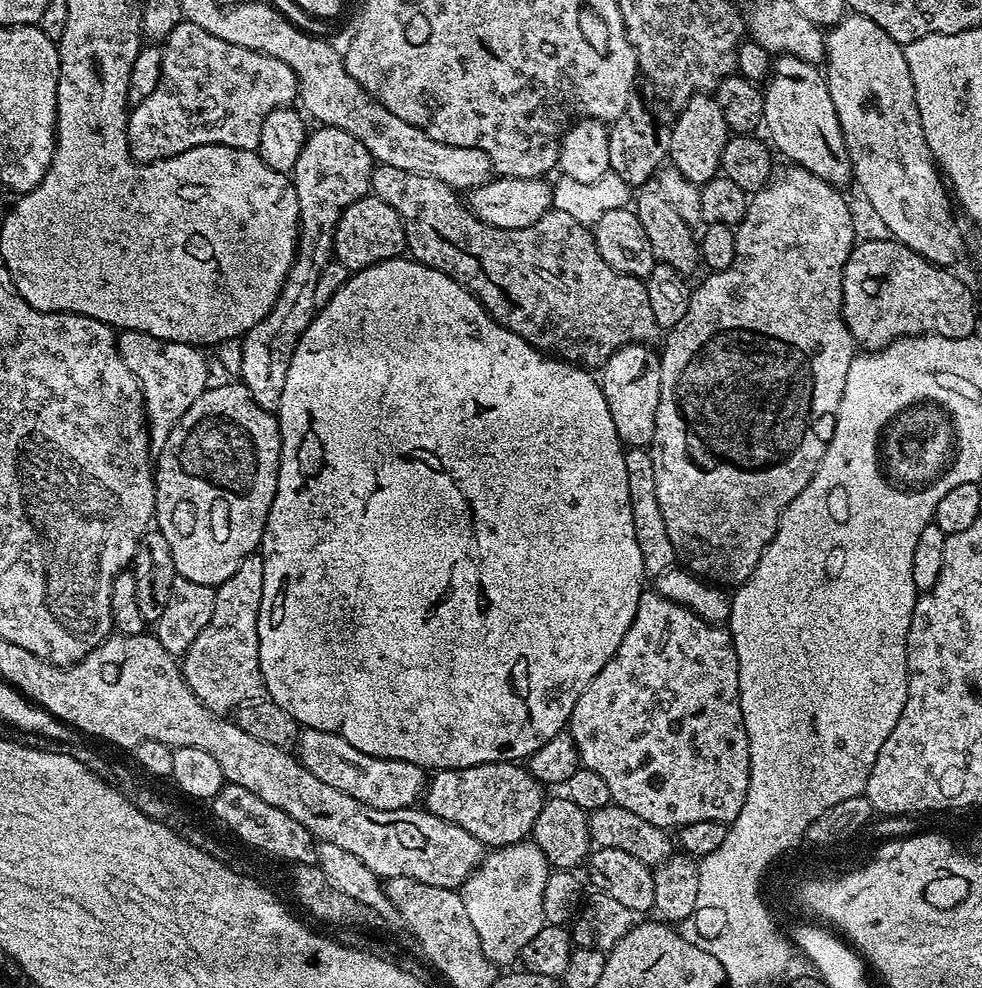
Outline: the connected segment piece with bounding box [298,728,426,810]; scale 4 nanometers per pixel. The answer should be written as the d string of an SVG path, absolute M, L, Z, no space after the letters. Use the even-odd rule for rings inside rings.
M304 728L298 736L299 748L298 759L306 766L306 770L310 770L310 774L342 790L342 794L350 794L350 798L358 798L358 802L374 806L374 810L411 808L426 791L425 769L414 762L362 754L362 750L354 750L346 738L333 732Z

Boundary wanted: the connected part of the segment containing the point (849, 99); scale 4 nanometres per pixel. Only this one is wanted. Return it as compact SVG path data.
M848 14L827 29L824 60L828 64L826 83L830 98L834 98L834 110L838 110L838 122L846 138L846 148L852 156L854 180L857 185L860 183L873 214L888 227L887 235L891 239L925 256L932 264L952 266L964 252L964 236L952 213L953 197L938 171L934 149L926 142L916 105L914 82L910 78L910 66L904 57L902 45L894 42L894 38L890 38L882 26L870 22L870 18Z

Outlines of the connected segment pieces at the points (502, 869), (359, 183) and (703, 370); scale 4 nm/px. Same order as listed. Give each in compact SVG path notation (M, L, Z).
M521 842L491 849L481 859L480 864L468 875L466 882L461 884L458 891L462 902L466 906L466 918L474 925L474 931L478 933L478 942L482 942L482 950L486 958L497 966L515 961L520 955L522 946L538 934L545 925L543 916L543 891L546 887L546 880L550 873L548 855L540 849L535 842Z
M320 126L309 131L308 141L302 146L302 154L298 154L298 162L292 168L290 179L298 194L298 210L300 211L300 231L296 238L294 262L286 274L286 282L282 282L282 290L266 318L258 322L250 331L245 332L240 345L242 346L242 366L238 373L239 379L250 390L254 402L262 406L262 410L273 414L279 413L282 402L282 389L286 387L286 370L290 370L290 358L318 309L314 302L314 290L318 283L318 274L328 264L333 263L334 230L338 226L338 218L350 206L350 202L358 202L358 198L369 195L372 187L372 169L374 161L358 138L346 134L346 130L338 130L331 126Z
M789 163L784 167L788 168L777 167L772 179L764 187L751 193L746 214L741 218L739 224L735 225L734 262L730 262L730 266L726 266L726 270L721 272L708 272L705 275L705 280L691 289L686 314L683 315L682 320L677 325L667 329L666 335L663 337L663 340L665 339L664 349L659 349L658 352L660 357L660 397L658 398L658 414L654 422L654 438L650 445L652 461L654 462L654 486L658 486L658 510L662 510L662 518L666 522L666 534L670 534L670 542L674 542L677 561L694 576L700 577L701 580L715 586L727 586L726 584L739 586L745 584L750 578L750 574L754 574L754 566L758 566L758 558L762 558L766 546L774 538L774 534L780 525L780 515L784 513L786 506L790 502L794 502L794 498L798 498L798 494L802 494L802 490L806 490L810 478L814 478L814 474L826 454L830 438L834 434L838 406L842 402L842 390L846 390L846 374L850 374L850 362L858 352L858 345L852 339L850 330L846 326L844 311L842 310L842 274L846 266L846 258L850 258L852 249L858 240L858 235L856 236L856 220L852 217L852 208L848 205L847 198L840 193L843 191L837 185L818 178L818 174L810 174L810 170L799 168L796 164Z

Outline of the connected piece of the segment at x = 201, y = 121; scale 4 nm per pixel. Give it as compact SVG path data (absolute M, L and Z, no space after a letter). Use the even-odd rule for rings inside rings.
M181 22L162 41L162 74L158 86L142 102L129 111L126 121L128 149L133 160L152 164L194 150L198 146L221 144L238 150L257 151L262 138L262 122L276 108L291 105L298 96L294 70L265 52L246 50L237 44L222 42L214 34L206 34L202 26Z

